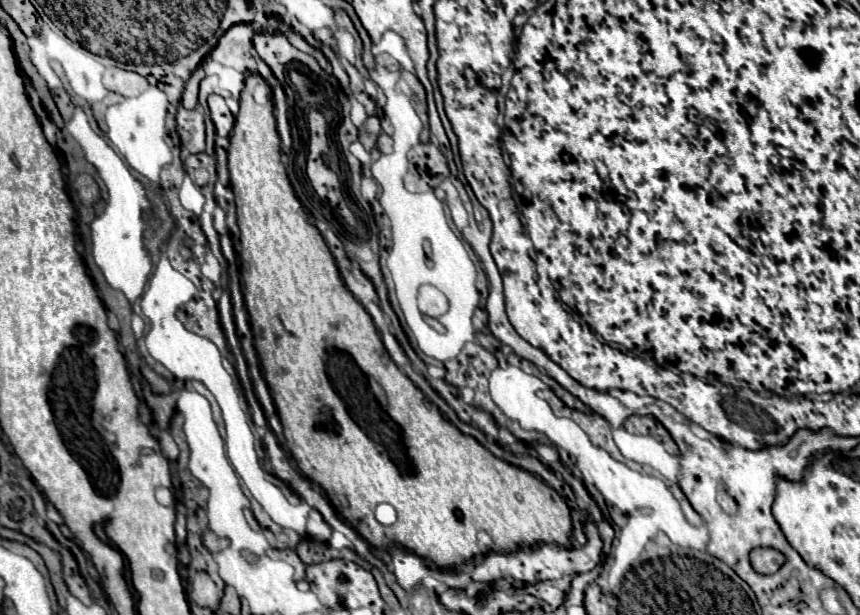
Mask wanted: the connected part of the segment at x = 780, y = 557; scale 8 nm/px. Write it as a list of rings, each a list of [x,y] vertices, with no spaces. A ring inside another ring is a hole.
[[[756,548],[750,554],[752,566],[760,574],[774,574],[786,562],[786,556],[774,548]]]

